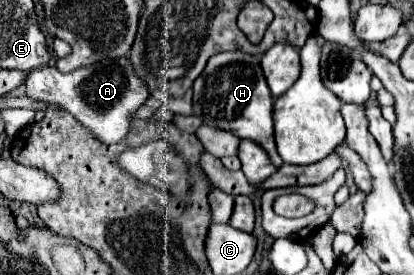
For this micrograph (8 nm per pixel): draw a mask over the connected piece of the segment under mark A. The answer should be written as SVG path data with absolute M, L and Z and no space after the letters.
M118 57L118 59L102 59L98 63L92 65L84 65L78 67L70 73L60 73L54 65L46 65L46 67L38 67L34 71L30 71L26 75L26 95L30 99L46 99L48 103L58 103L60 107L64 107L68 113L72 113L76 117L76 121L98 141L102 141L104 145L112 145L118 143L126 137L128 129L130 129L130 121L132 115L140 109L140 105L146 103L146 99L150 97L150 91L146 87L146 83L142 79L136 77L134 67L130 63L128 57Z

